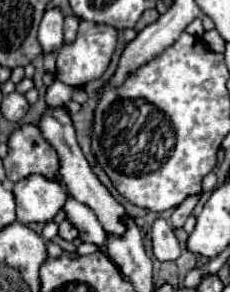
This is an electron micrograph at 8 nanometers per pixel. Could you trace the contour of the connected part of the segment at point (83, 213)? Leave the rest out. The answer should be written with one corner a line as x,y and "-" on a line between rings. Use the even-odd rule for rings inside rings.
70,197
70,199
66,201
66,205
64,205
64,211
66,211
68,221
78,229
80,241
84,241
84,243
94,243
94,245
98,245
98,247
104,245
104,241
106,241
106,231
102,229
98,217
94,217
94,211
92,211
88,205
84,205
84,203
76,201
74,197

